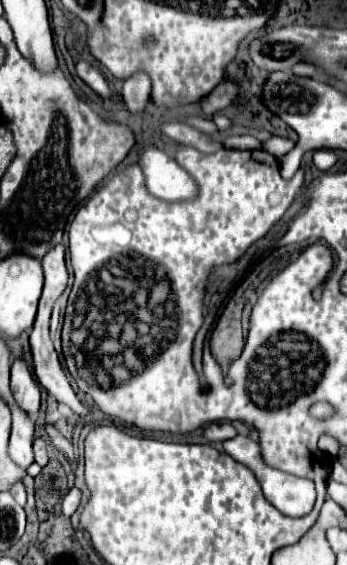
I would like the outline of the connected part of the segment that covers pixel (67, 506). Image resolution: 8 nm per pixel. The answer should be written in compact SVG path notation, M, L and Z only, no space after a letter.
M73 487L67 495L65 495L65 499L63 499L63 515L65 517L71 517L75 511L77 511L77 507L79 507L79 503L81 503L81 491L77 489L77 487Z

